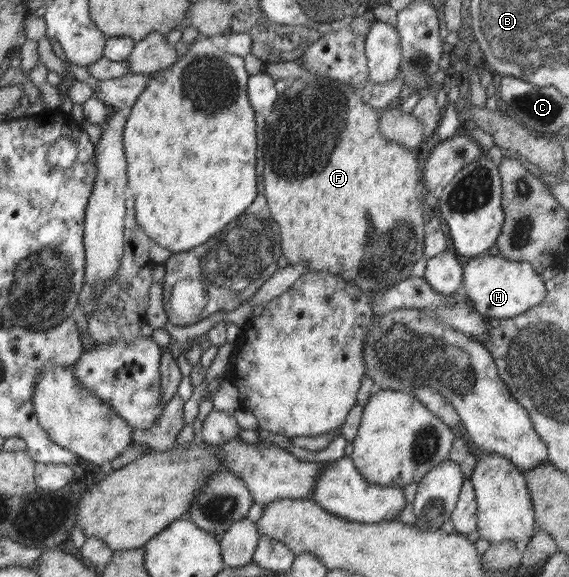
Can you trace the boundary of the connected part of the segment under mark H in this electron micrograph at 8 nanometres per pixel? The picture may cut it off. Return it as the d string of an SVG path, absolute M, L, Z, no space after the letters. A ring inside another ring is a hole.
M485 253L478 259L466 259L463 265L463 288L480 315L496 319L522 315L542 303L547 294L544 281L531 263L506 260L501 254L490 257Z

